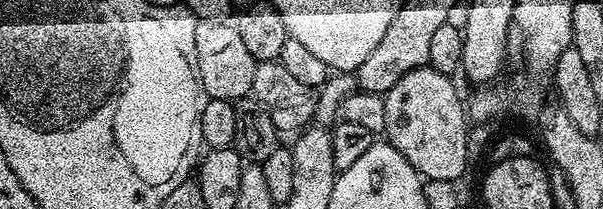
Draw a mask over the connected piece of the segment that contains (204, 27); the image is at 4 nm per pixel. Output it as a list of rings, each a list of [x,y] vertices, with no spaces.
[[[200,20],[193,26],[195,28],[192,63],[201,91],[211,100],[237,102],[249,97],[254,90],[256,61],[252,58],[252,54],[248,54],[240,34],[236,34],[233,23],[222,20]]]

